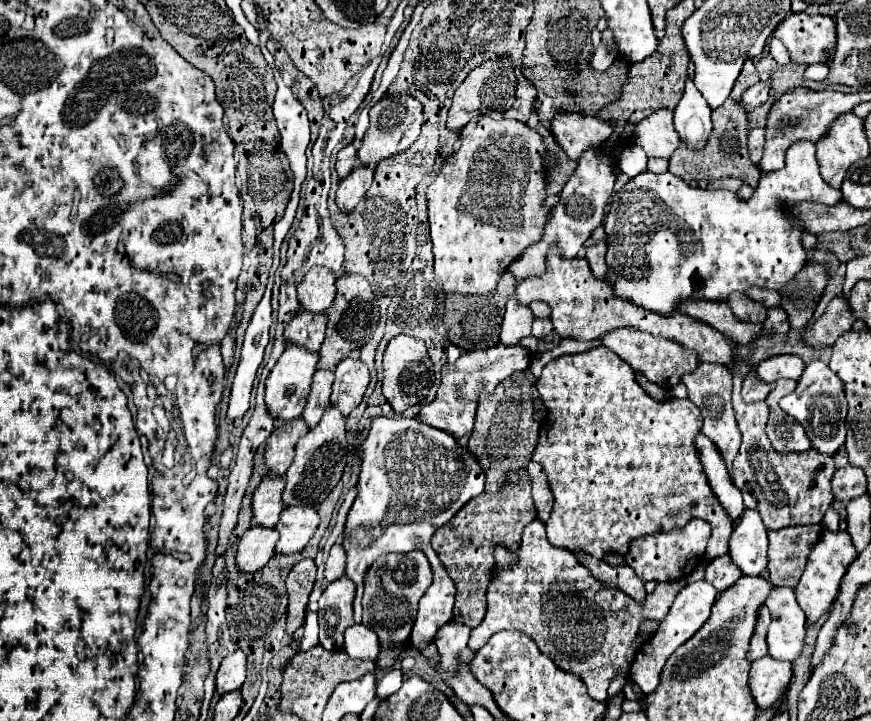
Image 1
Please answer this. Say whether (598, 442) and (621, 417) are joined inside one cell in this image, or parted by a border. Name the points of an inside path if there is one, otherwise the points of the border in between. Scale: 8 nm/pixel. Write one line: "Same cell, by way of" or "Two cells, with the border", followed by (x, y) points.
Same cell, by way of (613, 428)

